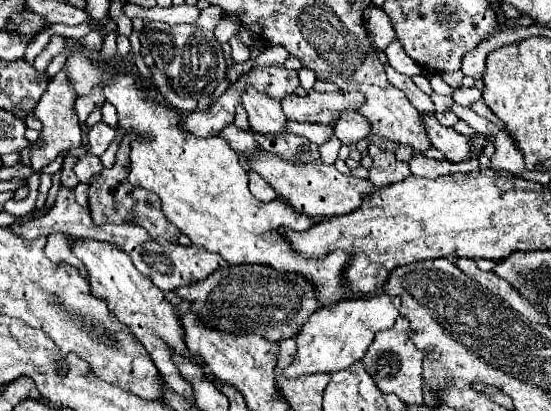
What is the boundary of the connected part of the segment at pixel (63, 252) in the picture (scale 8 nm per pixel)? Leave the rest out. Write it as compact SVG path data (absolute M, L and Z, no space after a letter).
M56 233L48 236L44 252L51 261L66 261L66 263L72 263L72 266L76 267L82 273L86 271L84 263L78 261L78 259L72 255L67 236L63 233Z

